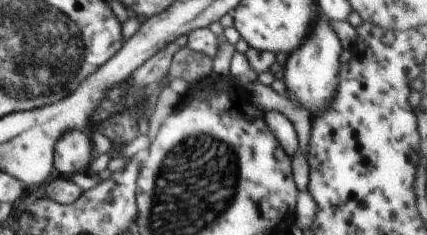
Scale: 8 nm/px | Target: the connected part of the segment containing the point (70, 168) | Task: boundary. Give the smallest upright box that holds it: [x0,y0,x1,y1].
[53,130,94,177]

